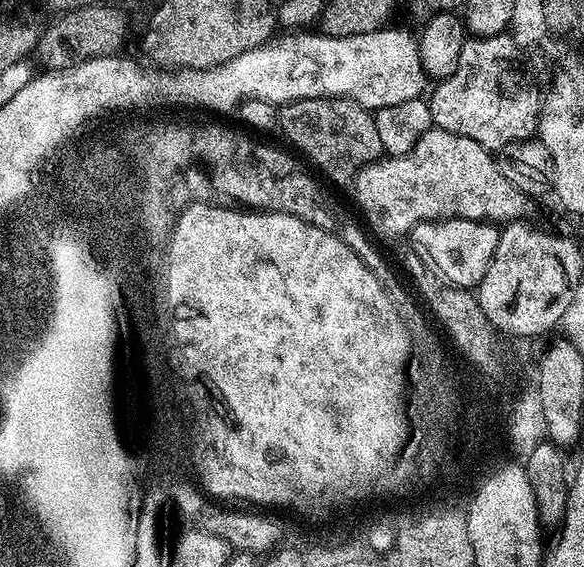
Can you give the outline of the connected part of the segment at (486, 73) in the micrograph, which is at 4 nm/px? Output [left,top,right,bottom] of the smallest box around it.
[429,33,541,151]

